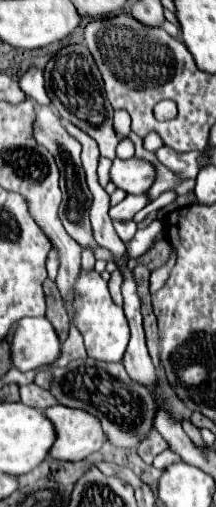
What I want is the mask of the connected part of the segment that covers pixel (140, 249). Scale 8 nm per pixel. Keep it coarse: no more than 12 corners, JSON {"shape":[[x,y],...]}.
{"shape":[[159,220],[137,230],[127,246],[129,258],[139,258],[163,230]]}

